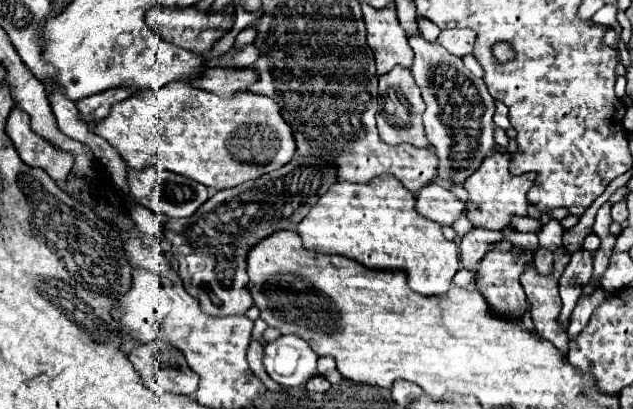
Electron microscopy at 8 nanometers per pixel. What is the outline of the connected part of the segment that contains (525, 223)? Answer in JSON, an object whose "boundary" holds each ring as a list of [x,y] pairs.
{"boundary":[[[529,215],[525,217],[511,217],[511,227],[517,229],[517,231],[523,231],[523,233],[539,233],[541,231],[541,221],[539,219],[533,219]]]}

